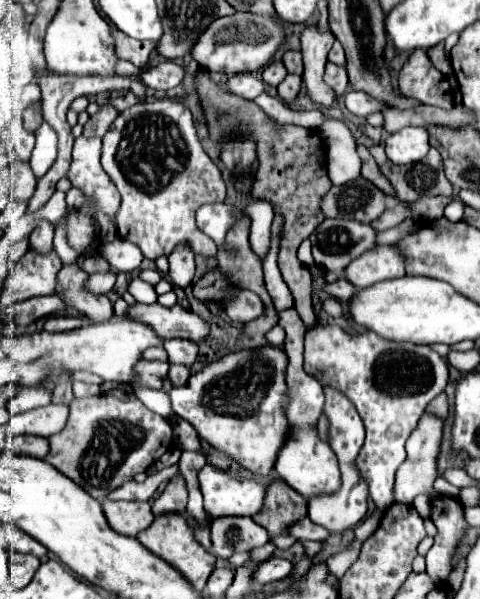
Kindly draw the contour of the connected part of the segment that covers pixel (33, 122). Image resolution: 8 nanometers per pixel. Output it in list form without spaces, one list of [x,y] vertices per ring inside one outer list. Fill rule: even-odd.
[[[40,102],[32,104],[32,106],[30,106],[30,112],[32,112],[32,116],[26,116],[26,118],[24,118],[24,128],[26,128],[28,132],[34,132],[34,130],[38,128],[40,120],[42,120],[42,114],[40,114]]]

